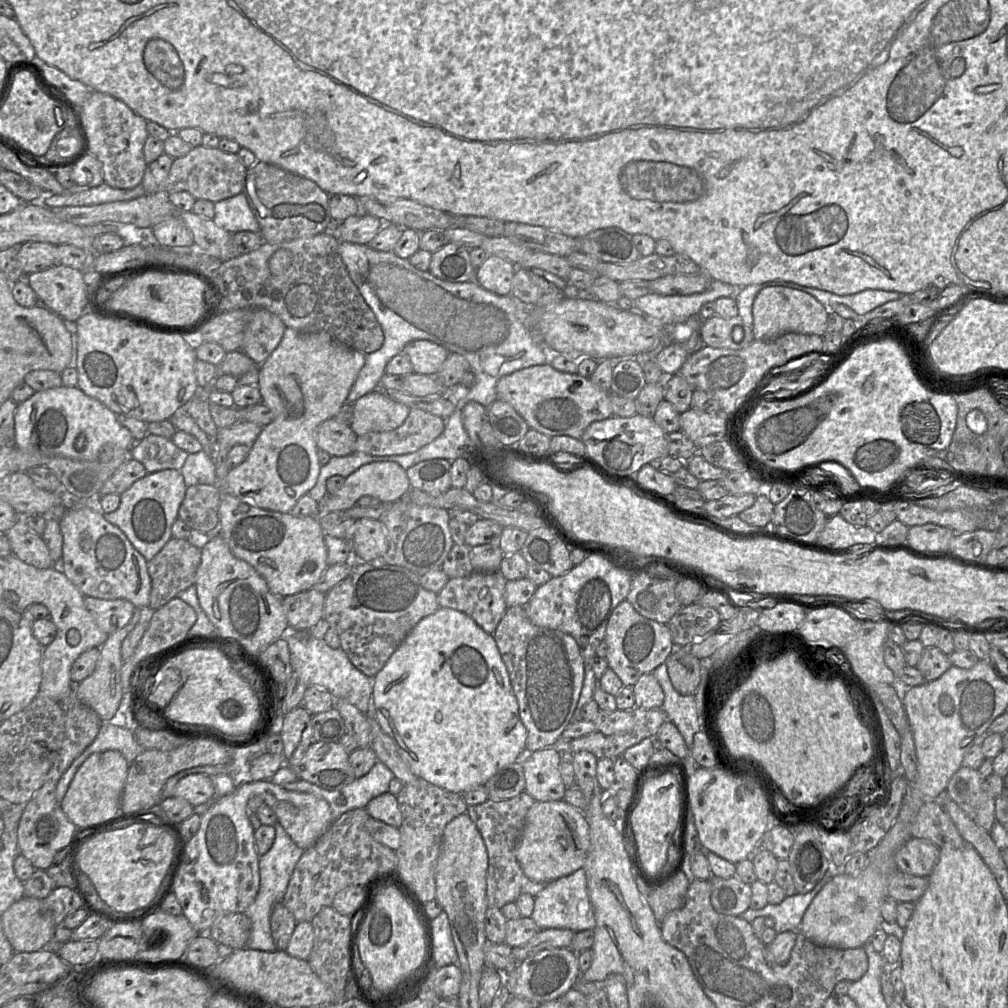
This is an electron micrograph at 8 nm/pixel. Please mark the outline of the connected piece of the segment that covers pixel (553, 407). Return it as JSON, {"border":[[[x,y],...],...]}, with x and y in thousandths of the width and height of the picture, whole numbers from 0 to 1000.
{"border":[[[546,361],[529,362],[498,373],[492,382],[494,396],[504,399],[531,426],[545,434],[563,432],[576,436],[579,427],[589,418],[608,413],[604,389],[598,388],[587,378],[573,370],[558,369]]]}

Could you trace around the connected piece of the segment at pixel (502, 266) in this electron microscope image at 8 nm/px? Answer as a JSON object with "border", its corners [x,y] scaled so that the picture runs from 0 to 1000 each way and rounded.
{"border":[[[486,253],[472,267],[471,279],[494,293],[505,293],[507,292],[508,278],[513,265],[502,257]]]}

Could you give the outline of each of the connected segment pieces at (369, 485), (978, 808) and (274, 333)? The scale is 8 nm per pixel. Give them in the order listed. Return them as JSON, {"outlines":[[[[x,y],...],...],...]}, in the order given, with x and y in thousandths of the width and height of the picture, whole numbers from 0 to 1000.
{"outlines":[[[[370,458],[358,462],[344,472],[340,481],[331,489],[323,491],[315,499],[315,512],[322,512],[332,507],[343,507],[354,501],[355,495],[360,492],[375,494],[380,499],[395,497],[407,485],[407,478],[403,466],[392,458]]],[[[953,760],[943,771],[938,782],[939,790],[945,794],[970,819],[982,825],[987,813],[987,793],[980,788],[980,779],[970,764]]],[[[263,306],[248,309],[239,348],[259,362],[276,344],[284,326],[281,318]]]]}

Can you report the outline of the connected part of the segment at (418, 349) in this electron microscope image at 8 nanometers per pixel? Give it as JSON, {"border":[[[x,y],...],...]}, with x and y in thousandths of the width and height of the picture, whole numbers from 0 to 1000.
{"border":[[[411,337],[402,343],[400,350],[407,357],[412,371],[432,373],[446,348],[426,337]]]}

